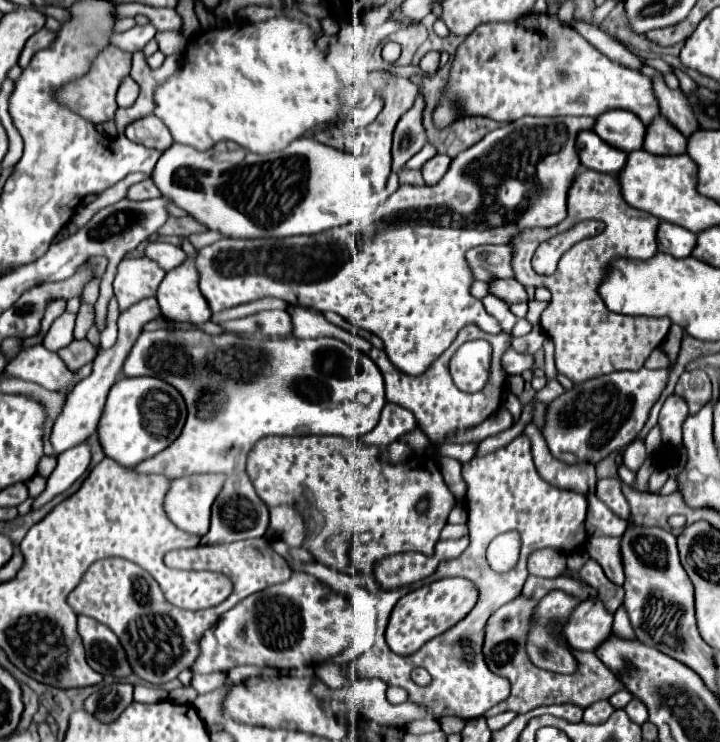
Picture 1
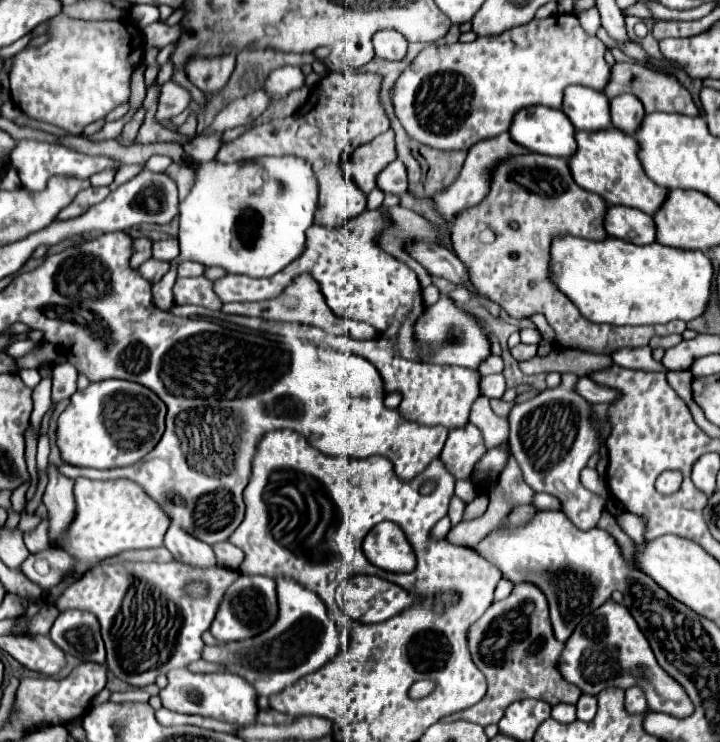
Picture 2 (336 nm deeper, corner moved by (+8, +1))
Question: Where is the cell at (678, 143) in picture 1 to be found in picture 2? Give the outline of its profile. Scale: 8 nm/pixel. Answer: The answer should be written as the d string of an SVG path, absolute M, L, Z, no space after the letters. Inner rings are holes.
M620 94L610 100L610 114L614 128L622 130L624 134L634 136L646 116L644 106L640 106L638 98L632 98L632 94Z

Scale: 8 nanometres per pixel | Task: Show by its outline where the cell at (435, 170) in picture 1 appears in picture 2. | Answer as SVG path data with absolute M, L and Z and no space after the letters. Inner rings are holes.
M400 160L388 164L388 168L382 170L378 176L378 188L384 192L392 192L392 194L404 194L408 190L406 166Z

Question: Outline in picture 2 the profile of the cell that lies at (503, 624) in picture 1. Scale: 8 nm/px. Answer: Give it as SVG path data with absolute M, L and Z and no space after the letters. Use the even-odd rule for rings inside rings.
M520 582L514 586L512 594L506 600L492 602L486 614L470 626L468 644L474 664L488 680L488 692L476 706L450 714L442 722L466 720L488 726L498 724L504 710L516 700L538 698L554 706L558 702L576 704L582 694L580 688L566 682L558 670L558 660L564 644L554 638L548 600L544 592L532 582Z

